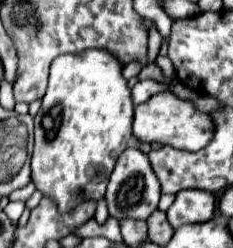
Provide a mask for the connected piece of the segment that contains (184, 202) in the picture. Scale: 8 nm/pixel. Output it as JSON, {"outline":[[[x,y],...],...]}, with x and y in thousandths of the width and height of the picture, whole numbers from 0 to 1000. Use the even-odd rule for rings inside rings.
{"outline":[[[785,766],[751,782],[751,815],[717,847],[717,887],[760,927],[785,903],[888,895],[914,879],[923,790],[863,766]]]}

